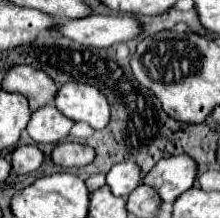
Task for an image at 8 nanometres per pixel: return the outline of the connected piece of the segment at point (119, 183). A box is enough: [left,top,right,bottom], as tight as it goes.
[106,162,142,198]

